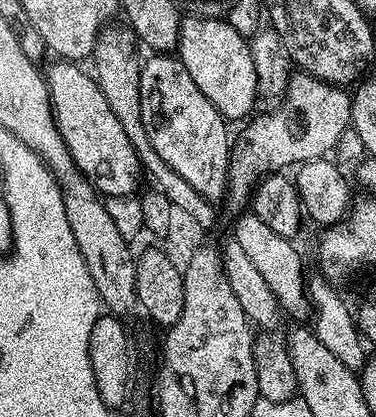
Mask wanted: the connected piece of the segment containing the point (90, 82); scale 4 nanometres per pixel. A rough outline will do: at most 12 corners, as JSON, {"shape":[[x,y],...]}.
{"shape":[[47,70],[59,132],[98,194],[143,178],[135,148],[94,75]]}

